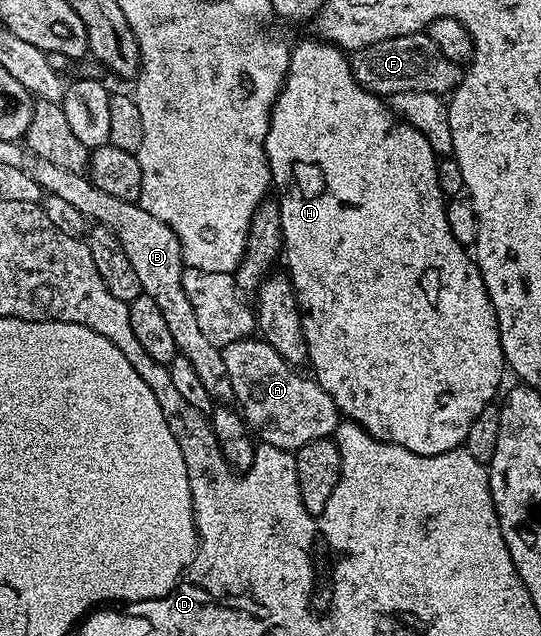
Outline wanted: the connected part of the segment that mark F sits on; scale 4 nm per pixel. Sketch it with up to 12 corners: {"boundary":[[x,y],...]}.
{"boundary":[[425,31],[353,50],[356,83],[383,99],[449,95],[463,70]]}

